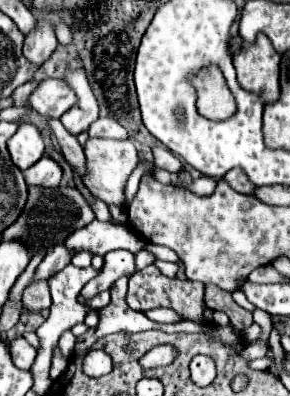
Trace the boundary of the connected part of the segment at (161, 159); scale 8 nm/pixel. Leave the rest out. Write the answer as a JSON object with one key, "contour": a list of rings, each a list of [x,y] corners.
{"contour":[[[154,147],[152,149],[154,151],[154,161],[156,161],[156,167],[164,167],[164,169],[168,169],[168,171],[180,171],[180,163],[178,163],[178,159],[176,159],[176,155],[170,151],[170,149],[166,149],[166,147]]]}

